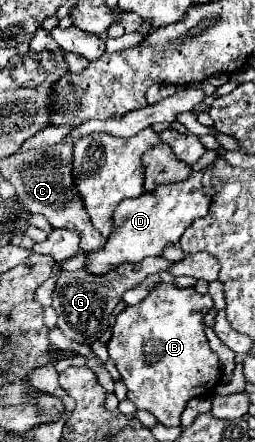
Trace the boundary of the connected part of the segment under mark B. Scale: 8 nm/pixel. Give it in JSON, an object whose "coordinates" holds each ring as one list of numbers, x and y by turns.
{"coordinates":[[162,282,162,284,158,284,142,302,138,302,138,304,134,304,134,306,126,306,126,308,116,316,116,324,114,324,114,328,112,328,112,336,110,336,110,342,106,344,106,348,108,348,110,358,114,360,120,376,122,376,124,386,128,388,128,400,134,402,138,410,148,410,150,414,154,414,154,416,158,418,158,422,164,424,164,426,180,426,180,414,182,414,186,402,188,402,190,398,206,396,206,392,210,392,210,390,220,382,222,372,220,372,218,356,210,350,208,338,206,338,206,334,204,334,204,316,206,316,206,312,208,312,210,308,212,308,212,300,210,300,208,294,198,294,194,288,176,288,174,284,164,284,164,282]]}

